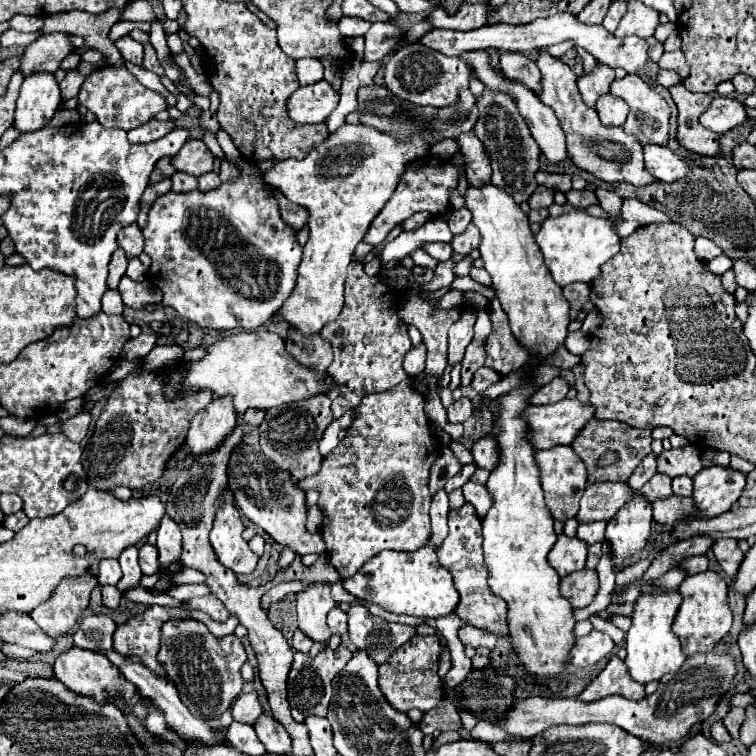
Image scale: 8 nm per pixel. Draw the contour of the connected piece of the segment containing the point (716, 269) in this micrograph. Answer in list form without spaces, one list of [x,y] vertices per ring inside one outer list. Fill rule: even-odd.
[[[718,255],[718,257],[710,259],[706,265],[708,265],[708,271],[710,271],[710,273],[722,275],[724,271],[728,271],[728,269],[732,267],[732,261],[730,261],[730,257],[726,257],[726,255]]]

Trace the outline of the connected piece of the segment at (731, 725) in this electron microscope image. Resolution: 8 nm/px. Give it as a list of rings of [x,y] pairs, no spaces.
[[[730,707],[730,711],[724,715],[722,723],[728,729],[732,739],[738,739],[738,729],[742,725],[742,719],[744,719],[744,709],[742,707]]]

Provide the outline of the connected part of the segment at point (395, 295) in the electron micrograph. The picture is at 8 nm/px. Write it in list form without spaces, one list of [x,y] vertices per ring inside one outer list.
[[[350,263],[344,311],[336,323],[328,323],[328,327],[320,331],[334,351],[334,361],[328,367],[328,375],[332,375],[340,387],[340,395],[332,401],[334,419],[340,419],[344,413],[354,409],[364,395],[388,391],[408,377],[402,369],[402,359],[412,343],[406,325],[396,319],[400,297],[402,293],[388,287],[384,281],[380,281],[380,277],[368,277],[362,263]]]

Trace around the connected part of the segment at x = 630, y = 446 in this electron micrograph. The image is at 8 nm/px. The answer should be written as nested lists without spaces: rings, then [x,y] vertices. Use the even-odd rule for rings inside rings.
[[[590,419],[588,427],[584,427],[584,431],[580,431],[576,441],[572,443],[572,449],[578,453],[578,457],[588,467],[588,483],[596,483],[596,481],[604,481],[604,479],[628,479],[632,475],[632,471],[636,469],[636,465],[648,453],[652,453],[650,443],[652,443],[650,429],[636,429],[636,427],[630,427],[620,421]],[[604,451],[616,451],[620,455],[620,463],[616,463],[616,467],[608,467],[608,469],[600,471],[600,467],[596,467],[596,459],[600,455],[604,455]]]

